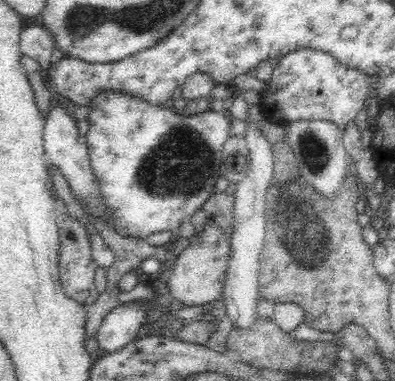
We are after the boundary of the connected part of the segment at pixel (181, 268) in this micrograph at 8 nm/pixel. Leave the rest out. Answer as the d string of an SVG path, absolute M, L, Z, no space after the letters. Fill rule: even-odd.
M210 222L205 224L203 230L197 231L191 239L191 244L177 256L166 286L170 297L186 306L201 306L217 300L222 294L229 252L230 244L225 231Z

